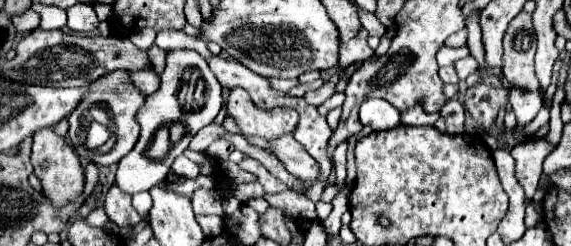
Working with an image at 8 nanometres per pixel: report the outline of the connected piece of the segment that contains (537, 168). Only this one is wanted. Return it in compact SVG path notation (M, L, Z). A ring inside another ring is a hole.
M540 138L536 142L526 140L510 150L516 160L516 180L526 190L528 200L534 196L538 188L538 182L542 176L542 162L552 150L554 146L546 138Z

